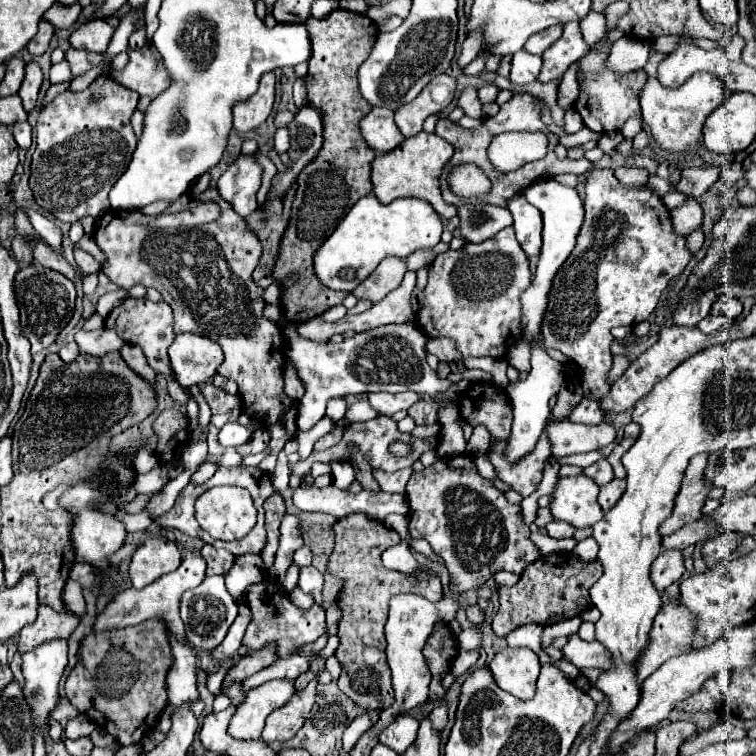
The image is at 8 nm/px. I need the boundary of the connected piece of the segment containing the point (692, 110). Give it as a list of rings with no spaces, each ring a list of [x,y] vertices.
[[[709,72],[693,74],[679,88],[663,88],[657,78],[648,76],[647,84],[641,90],[643,124],[649,128],[657,148],[675,154],[689,154],[699,146],[705,118],[723,102],[723,98],[725,98],[723,82]]]

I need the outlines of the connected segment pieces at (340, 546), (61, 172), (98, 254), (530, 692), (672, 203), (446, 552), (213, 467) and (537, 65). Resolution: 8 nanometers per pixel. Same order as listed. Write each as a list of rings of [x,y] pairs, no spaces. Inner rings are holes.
[[[347,516],[347,518],[341,518],[335,522],[335,550],[333,550],[333,556],[329,560],[329,570],[343,578],[345,580],[345,586],[343,586],[343,592],[339,594],[339,606],[343,610],[343,616],[341,616],[341,622],[339,622],[339,638],[341,638],[341,644],[339,644],[339,652],[335,652],[335,656],[339,658],[339,662],[343,664],[343,672],[337,680],[341,692],[345,696],[349,696],[359,708],[363,710],[383,710],[383,708],[389,708],[395,700],[395,694],[393,694],[393,686],[391,686],[391,672],[389,672],[389,666],[387,666],[387,654],[385,654],[385,648],[387,648],[387,642],[385,642],[385,630],[381,630],[381,626],[385,624],[387,620],[387,610],[389,610],[389,600],[397,594],[419,594],[431,602],[437,602],[443,598],[443,588],[439,578],[433,574],[433,572],[427,572],[423,570],[421,572],[421,580],[413,580],[401,572],[393,572],[393,570],[387,570],[381,562],[381,554],[395,546],[397,544],[397,532],[383,526],[383,524],[377,524],[377,522],[371,522],[367,520],[365,516]]]
[[[99,76],[87,90],[65,90],[41,110],[29,186],[43,210],[61,222],[77,222],[85,216],[99,218],[111,208],[107,194],[125,172],[137,144],[129,118],[139,98],[111,76]]]
[[[85,234],[85,236],[77,242],[77,246],[79,246],[79,248],[83,248],[85,252],[89,252],[89,254],[91,254],[99,264],[101,264],[101,268],[105,266],[105,258],[103,258],[105,254],[101,252],[101,248],[97,246],[97,242],[95,242],[95,238],[93,238],[91,234]]]
[[[505,648],[493,658],[489,668],[505,692],[521,700],[531,700],[535,696],[541,664],[533,650]]]
[[[671,190],[671,192],[669,192],[669,194],[665,194],[661,200],[663,200],[663,204],[667,206],[667,210],[675,210],[675,208],[679,208],[681,204],[685,204],[687,196],[685,196],[685,194],[681,194],[681,192]]]
[[[471,454],[439,458],[435,464],[423,468],[421,472],[413,472],[407,482],[405,496],[409,504],[411,538],[427,540],[431,548],[445,560],[445,566],[451,574],[451,590],[455,594],[465,592],[469,588],[479,588],[499,570],[507,570],[521,576],[525,566],[541,558],[541,552],[529,538],[529,526],[521,518],[521,506],[511,504],[505,494],[493,486],[491,480],[479,476]]]
[[[203,464],[195,474],[193,474],[193,480],[191,482],[195,482],[195,484],[201,484],[201,482],[207,482],[215,472],[217,472],[217,464]]]
[[[521,50],[513,56],[513,66],[511,66],[511,82],[515,84],[527,84],[537,80],[541,70],[541,56],[529,54],[527,50]]]

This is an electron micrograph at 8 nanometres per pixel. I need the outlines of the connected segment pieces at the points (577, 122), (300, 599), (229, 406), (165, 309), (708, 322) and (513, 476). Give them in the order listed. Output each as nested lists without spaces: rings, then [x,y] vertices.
[[[569,108],[567,114],[565,114],[565,130],[569,134],[573,134],[573,132],[577,132],[581,128],[583,128],[583,120],[579,118],[579,112],[575,108]]]
[[[295,588],[295,590],[289,594],[289,598],[291,598],[291,602],[293,602],[297,608],[301,608],[301,610],[309,610],[309,608],[313,606],[313,598],[311,598],[311,596],[305,596],[299,588]]]
[[[205,384],[205,386],[201,388],[201,392],[203,392],[203,396],[209,400],[209,406],[211,406],[211,412],[213,412],[213,414],[225,414],[225,412],[241,406],[239,396],[231,396],[231,394],[227,394],[227,392],[215,388],[213,384]]]
[[[125,298],[115,310],[111,310],[111,314],[105,320],[105,326],[111,328],[111,330],[115,330],[119,334],[119,338],[123,338],[127,344],[139,346],[145,352],[149,366],[155,372],[159,372],[159,374],[165,376],[165,380],[169,384],[169,396],[175,402],[183,404],[183,406],[187,404],[189,392],[183,390],[177,384],[177,380],[173,378],[173,370],[171,370],[171,364],[169,364],[169,358],[167,358],[167,348],[171,346],[171,342],[175,338],[175,334],[173,334],[173,314],[171,314],[171,306],[167,302],[163,302],[163,300],[151,302],[147,298],[141,298],[141,300],[137,300],[137,298]]]
[[[709,314],[709,316],[705,316],[699,324],[697,324],[697,328],[701,328],[701,332],[703,334],[711,334],[711,332],[717,332],[722,328],[729,329],[731,325],[734,324],[735,320],[731,320],[731,318],[727,318],[726,316],[713,316],[713,314]]]
[[[543,432],[533,454],[529,454],[525,460],[521,460],[521,464],[513,464],[513,466],[505,464],[501,460],[501,456],[497,456],[497,448],[503,448],[503,446],[505,446],[505,442],[493,444],[489,448],[487,456],[493,462],[499,480],[513,486],[513,490],[517,490],[523,498],[527,498],[529,494],[533,494],[537,490],[537,486],[543,478],[543,462],[547,462],[547,458],[549,458],[549,440],[545,440],[545,432]]]

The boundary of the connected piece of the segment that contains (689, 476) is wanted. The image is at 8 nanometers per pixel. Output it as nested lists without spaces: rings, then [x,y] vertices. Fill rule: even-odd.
[[[697,454],[689,460],[689,466],[685,470],[679,494],[675,498],[675,506],[671,516],[659,526],[659,534],[661,536],[669,536],[673,532],[677,532],[681,526],[699,520],[701,514],[701,506],[707,498],[707,492],[711,490],[709,484],[705,484],[703,480],[703,470],[707,464],[707,454]]]

